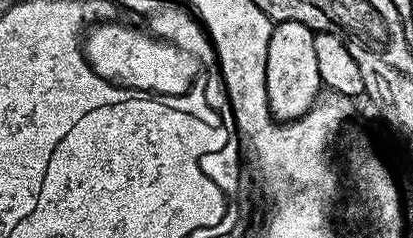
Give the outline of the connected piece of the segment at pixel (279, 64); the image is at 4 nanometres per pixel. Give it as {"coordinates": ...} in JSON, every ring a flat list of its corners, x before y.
{"coordinates":[[297,20,276,22,271,28,266,56,266,98,270,113,280,123,306,116,320,98,322,81,314,53,314,38,314,30]]}

